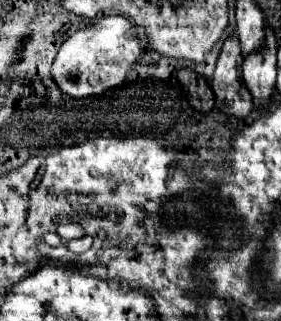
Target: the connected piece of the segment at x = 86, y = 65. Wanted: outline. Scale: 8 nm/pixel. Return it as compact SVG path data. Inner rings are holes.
M103 16L89 28L71 34L63 42L51 66L51 78L65 94L73 98L99 96L105 90L119 86L141 56L143 50L133 24L125 16Z

